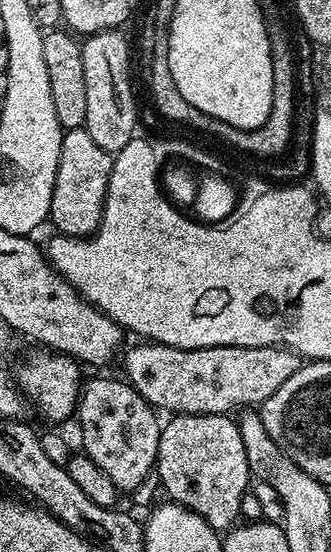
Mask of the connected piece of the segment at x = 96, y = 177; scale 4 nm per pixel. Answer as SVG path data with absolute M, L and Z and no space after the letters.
M83 128L79 130L65 130L64 139L62 140L62 152L60 153L60 159L58 160L58 176L54 180L54 196L50 200L50 212L48 217L51 225L56 225L55 228L59 233L65 234L68 238L88 238L95 234L96 230L100 226L102 220L102 212L104 211L104 201L106 200L106 188L110 184L110 172L112 171L113 155L107 154L102 148L98 148L98 144L94 144L94 140L90 137L90 132Z

